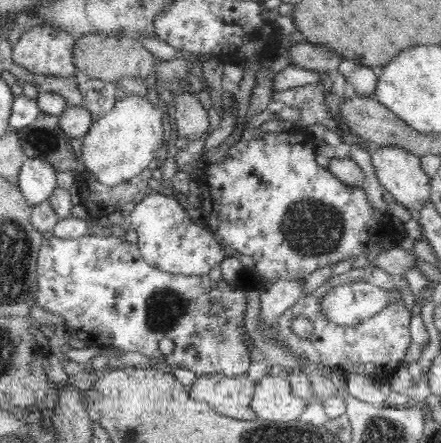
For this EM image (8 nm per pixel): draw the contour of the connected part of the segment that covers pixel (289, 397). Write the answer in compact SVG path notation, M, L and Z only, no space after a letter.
M274 371L263 375L254 385L250 405L257 418L275 422L300 419L306 407L306 400L292 392L286 375Z

